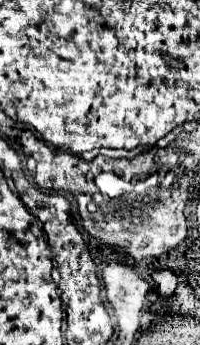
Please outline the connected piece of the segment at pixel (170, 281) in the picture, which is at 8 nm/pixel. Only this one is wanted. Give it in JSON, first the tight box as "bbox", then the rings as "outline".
{"bbox":[152,269,178,307],"outline":[[[162,269],[162,271],[154,271],[152,279],[158,283],[158,289],[160,289],[160,299],[154,307],[162,307],[170,299],[170,295],[174,293],[174,289],[178,285],[178,277],[176,277],[176,273],[172,273],[168,269]]]}

